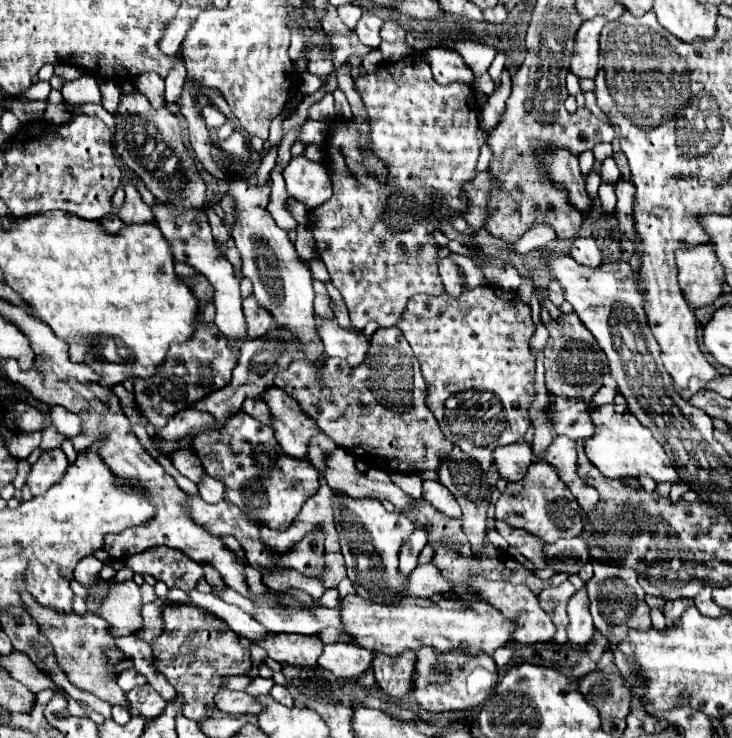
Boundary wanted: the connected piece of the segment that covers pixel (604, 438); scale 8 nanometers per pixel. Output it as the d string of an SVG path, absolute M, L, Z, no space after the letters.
M608 404L592 410L592 422L600 428L592 438L586 440L586 456L590 462L608 478L622 478L622 476L648 476L656 484L678 482L678 474L664 452L664 448L656 442L652 432L640 424L640 420L626 410L622 404Z

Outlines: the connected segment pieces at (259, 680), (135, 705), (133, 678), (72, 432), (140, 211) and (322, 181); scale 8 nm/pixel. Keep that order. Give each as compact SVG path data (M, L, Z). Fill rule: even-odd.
M256 676L256 678L252 678L252 684L246 688L246 692L252 696L262 696L262 694L268 694L272 690L272 686L274 686L272 678Z
M150 684L138 688L138 694L130 692L128 700L130 700L130 714L142 714L146 720L156 718L158 710L166 706L166 700Z
M132 668L122 670L120 676L118 676L118 686L122 686L122 690L126 690L126 692L130 692L136 686L142 686L144 682L146 682L146 678L142 674L138 674L136 670L132 670Z
M54 406L52 408L52 422L66 438L74 438L74 436L78 436L82 432L82 420L78 418L78 414L74 414L74 412L66 410L66 408Z
M126 184L124 190L126 190L126 202L118 212L120 220L124 224L148 224L148 222L154 222L154 214L150 214L150 206L142 200L136 186Z
M292 156L284 170L286 190L292 198L304 202L308 210L326 202L332 194L330 178L320 162L312 162L306 156Z

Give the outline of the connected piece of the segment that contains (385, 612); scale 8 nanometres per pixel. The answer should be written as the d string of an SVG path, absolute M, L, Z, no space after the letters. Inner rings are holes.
M346 596L338 604L342 632L352 638L352 644L376 650L388 656L398 656L404 650L420 650L422 646L436 648L438 652L460 650L464 654L494 654L494 650L508 646L516 628L514 620L508 620L500 610L486 602L474 602L472 606L460 600L426 600L396 596L392 604L376 604L360 596Z

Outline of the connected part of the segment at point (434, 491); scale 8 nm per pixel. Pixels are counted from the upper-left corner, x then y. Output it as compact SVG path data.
M424 480L422 482L422 498L430 502L436 510L444 512L448 518L458 518L460 516L460 506L456 498L450 494L446 486L442 486L436 480Z

